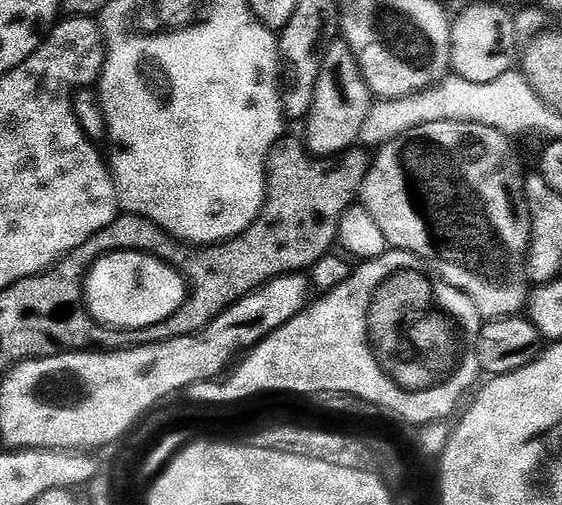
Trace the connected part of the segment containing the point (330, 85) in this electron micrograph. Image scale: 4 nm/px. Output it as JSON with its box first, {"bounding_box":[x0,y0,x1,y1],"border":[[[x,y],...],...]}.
{"bounding_box":[303,38,375,158],"border":[[[344,38],[334,40],[323,58],[323,66],[319,70],[319,82],[315,86],[315,98],[309,111],[309,115],[303,121],[305,127],[305,140],[303,144],[312,155],[318,158],[336,158],[343,152],[349,151],[359,141],[360,130],[371,111],[375,97],[370,92],[363,74],[359,70],[359,62],[351,50],[351,46]]]}

